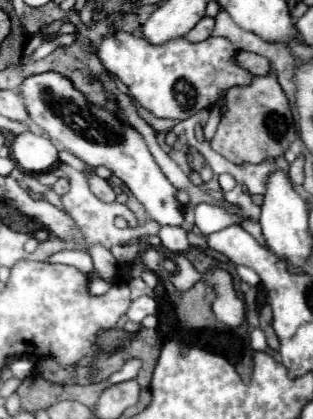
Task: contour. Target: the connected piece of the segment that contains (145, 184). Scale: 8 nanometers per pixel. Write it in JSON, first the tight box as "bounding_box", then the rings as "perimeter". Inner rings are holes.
{"bounding_box":[20,72,184,226],"perimeter":[[[44,72],[24,78],[20,84],[20,98],[26,106],[30,124],[46,134],[58,148],[64,148],[90,166],[106,166],[112,170],[140,200],[148,216],[160,226],[180,226],[184,220],[184,206],[176,200],[176,188],[162,174],[160,166],[148,152],[144,138],[110,108],[98,108],[74,88],[72,80],[58,72]]]}

